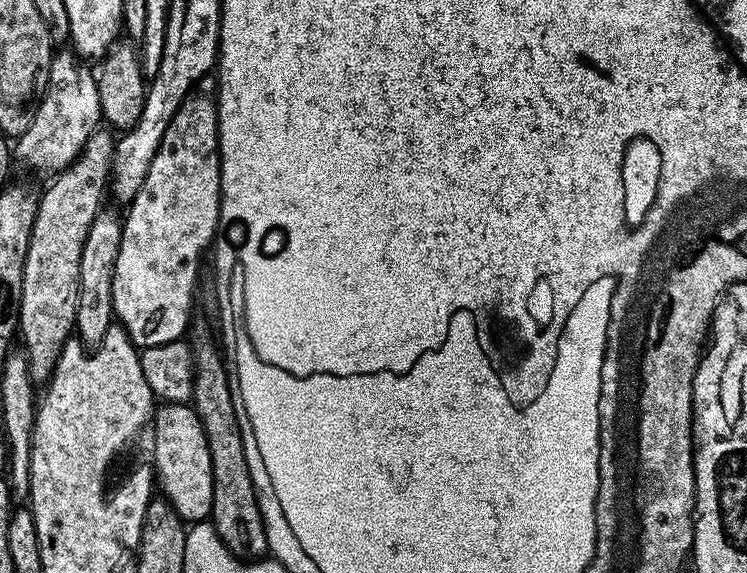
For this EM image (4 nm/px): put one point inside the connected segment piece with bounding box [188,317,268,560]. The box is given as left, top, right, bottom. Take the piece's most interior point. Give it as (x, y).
(236, 515)

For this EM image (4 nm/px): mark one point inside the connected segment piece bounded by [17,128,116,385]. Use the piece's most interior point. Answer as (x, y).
(46, 314)

